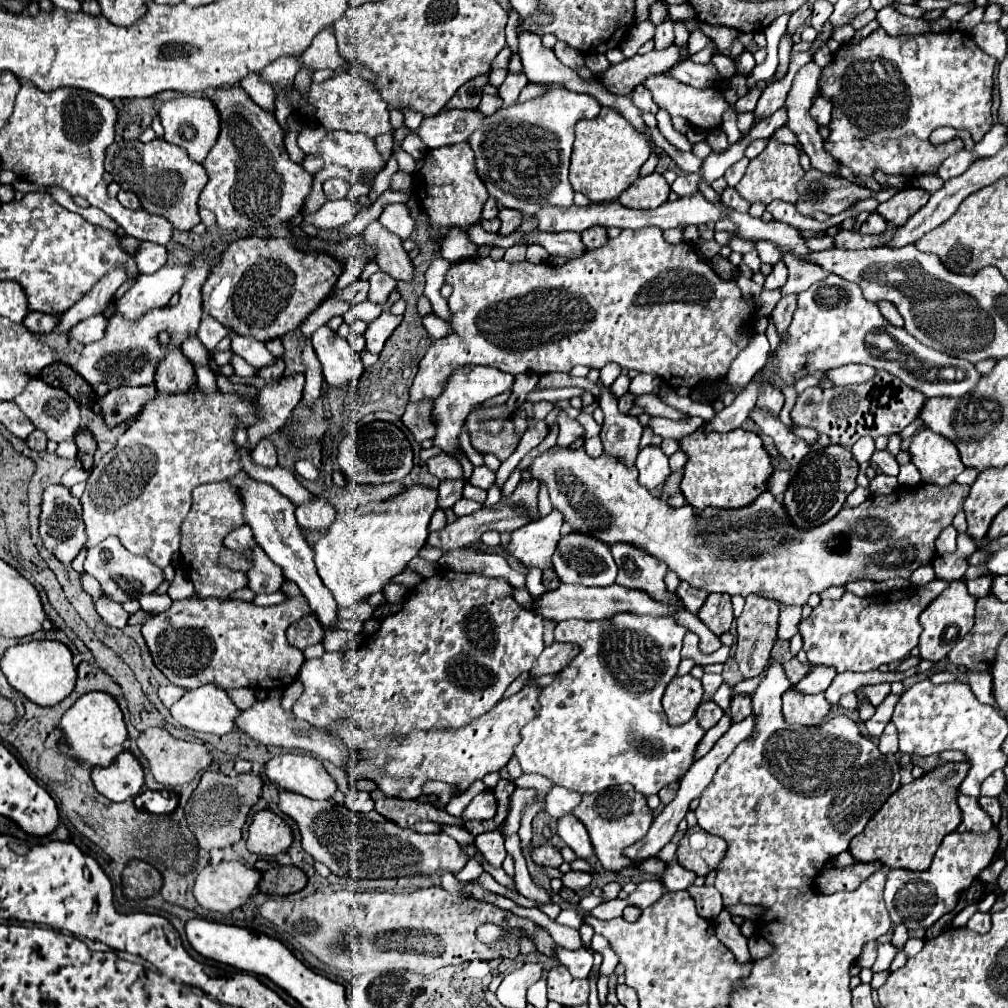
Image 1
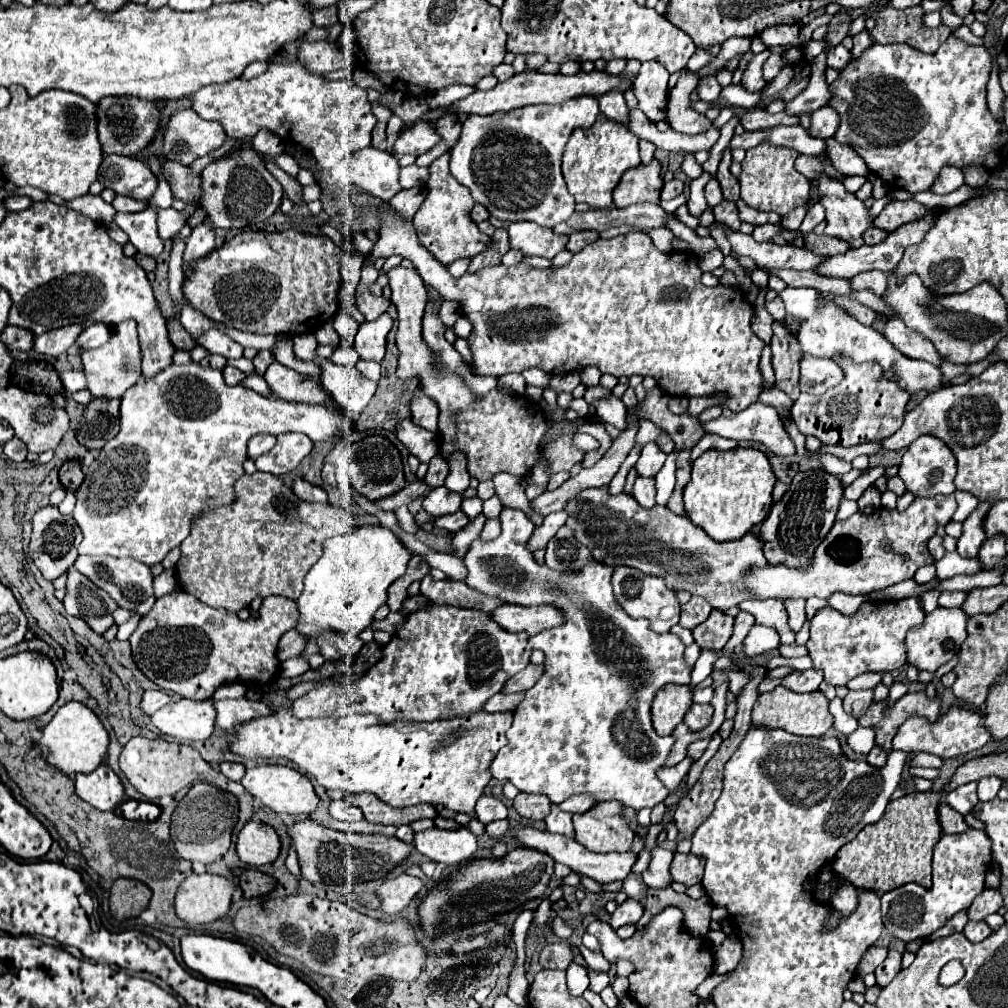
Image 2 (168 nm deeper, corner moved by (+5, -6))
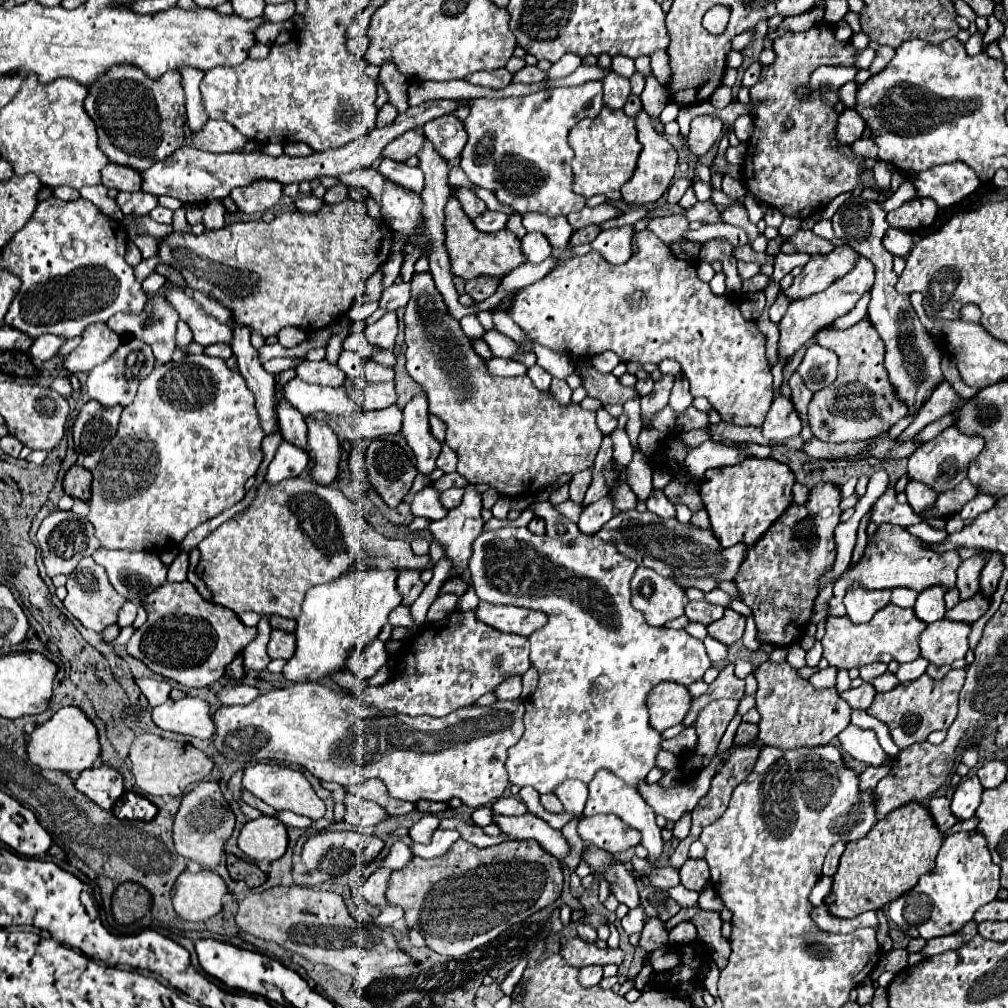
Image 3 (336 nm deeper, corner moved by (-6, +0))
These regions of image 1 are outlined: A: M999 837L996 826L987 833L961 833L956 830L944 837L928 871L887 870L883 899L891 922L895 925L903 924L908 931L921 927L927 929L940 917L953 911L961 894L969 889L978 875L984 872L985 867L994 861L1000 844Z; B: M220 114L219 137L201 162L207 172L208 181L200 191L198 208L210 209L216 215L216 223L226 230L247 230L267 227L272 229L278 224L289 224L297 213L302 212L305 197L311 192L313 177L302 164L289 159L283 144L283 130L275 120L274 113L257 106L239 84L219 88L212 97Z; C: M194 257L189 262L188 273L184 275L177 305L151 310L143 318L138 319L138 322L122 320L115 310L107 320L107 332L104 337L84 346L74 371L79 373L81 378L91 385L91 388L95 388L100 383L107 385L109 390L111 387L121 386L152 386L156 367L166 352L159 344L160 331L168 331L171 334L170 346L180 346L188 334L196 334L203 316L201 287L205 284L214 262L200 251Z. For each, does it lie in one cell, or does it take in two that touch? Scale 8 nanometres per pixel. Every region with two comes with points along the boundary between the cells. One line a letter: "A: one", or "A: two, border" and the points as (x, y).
A: one
B: one
C: one

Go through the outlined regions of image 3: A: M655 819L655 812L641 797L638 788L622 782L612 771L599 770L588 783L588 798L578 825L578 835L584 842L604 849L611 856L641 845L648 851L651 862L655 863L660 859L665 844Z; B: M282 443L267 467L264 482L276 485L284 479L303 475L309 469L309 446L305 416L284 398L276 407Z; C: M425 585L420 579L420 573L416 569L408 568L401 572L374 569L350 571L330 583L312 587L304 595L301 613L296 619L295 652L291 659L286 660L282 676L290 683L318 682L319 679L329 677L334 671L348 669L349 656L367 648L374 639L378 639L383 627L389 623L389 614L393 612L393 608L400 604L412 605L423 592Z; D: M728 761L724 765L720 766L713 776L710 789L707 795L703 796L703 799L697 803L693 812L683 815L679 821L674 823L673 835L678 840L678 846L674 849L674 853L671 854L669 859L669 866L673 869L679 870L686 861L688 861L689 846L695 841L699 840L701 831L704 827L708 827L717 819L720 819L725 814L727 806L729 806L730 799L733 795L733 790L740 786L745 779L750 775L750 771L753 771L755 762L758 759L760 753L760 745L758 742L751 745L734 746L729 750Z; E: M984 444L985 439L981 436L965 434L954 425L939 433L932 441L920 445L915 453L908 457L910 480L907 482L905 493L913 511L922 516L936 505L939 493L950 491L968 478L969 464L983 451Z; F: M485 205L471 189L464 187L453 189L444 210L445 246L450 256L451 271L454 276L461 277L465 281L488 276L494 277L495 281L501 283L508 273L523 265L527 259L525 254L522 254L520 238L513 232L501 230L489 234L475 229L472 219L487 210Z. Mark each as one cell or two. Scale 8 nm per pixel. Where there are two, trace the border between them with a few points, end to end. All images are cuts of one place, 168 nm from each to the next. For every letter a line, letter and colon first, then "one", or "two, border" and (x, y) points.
A: two, border (583, 815), (588, 816), (597, 813), (616, 814), (625, 823), (640, 832), (640, 844)
B: two, border (283, 440), (286, 439), (302, 447), (308, 453)
C: two, border (398, 572), (395, 579), (395, 588), (401, 595), (401, 603)
D: two, border (691, 814), (688, 835), (679, 841)
E: two, border (910, 480), (922, 482), (938, 493)
F: two, border (452, 196), (461, 207), (471, 219)

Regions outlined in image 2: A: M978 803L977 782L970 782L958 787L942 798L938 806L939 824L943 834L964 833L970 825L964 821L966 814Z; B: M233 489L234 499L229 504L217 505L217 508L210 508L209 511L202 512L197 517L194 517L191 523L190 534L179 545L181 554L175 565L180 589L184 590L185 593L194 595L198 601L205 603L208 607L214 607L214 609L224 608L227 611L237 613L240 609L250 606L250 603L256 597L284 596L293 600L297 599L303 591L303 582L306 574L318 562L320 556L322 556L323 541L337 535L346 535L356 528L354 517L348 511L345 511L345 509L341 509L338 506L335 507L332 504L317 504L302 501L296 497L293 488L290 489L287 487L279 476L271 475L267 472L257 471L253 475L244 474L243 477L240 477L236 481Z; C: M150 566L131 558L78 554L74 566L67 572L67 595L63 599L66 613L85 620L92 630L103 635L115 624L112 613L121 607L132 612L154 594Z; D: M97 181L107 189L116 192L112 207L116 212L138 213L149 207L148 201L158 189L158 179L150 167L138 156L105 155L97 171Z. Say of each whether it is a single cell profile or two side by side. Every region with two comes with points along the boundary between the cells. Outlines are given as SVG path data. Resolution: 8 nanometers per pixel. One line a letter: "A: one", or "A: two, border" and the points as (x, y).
A: two, border (945, 798), (944, 800), (951, 807), (964, 815)
B: one
C: two, border (73, 567), (101, 588), (118, 606)
D: two, border (116, 194), (123, 194), (137, 200), (143, 200), (147, 204)

